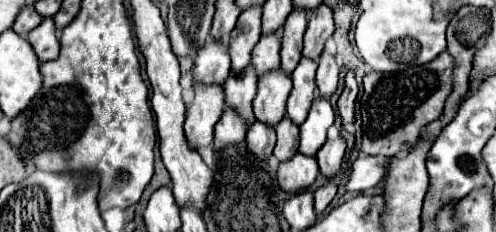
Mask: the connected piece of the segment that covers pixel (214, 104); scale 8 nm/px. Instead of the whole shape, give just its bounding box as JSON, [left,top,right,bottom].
[186,83,224,149]

